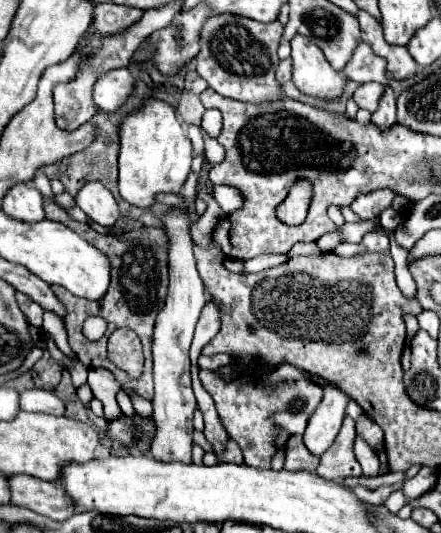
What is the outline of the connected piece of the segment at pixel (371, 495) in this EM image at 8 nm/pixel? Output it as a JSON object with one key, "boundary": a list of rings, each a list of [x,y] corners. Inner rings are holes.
{"boundary":[[[397,482],[397,484],[393,484],[393,486],[379,486],[379,488],[375,488],[375,490],[369,490],[369,488],[357,484],[357,486],[353,488],[353,492],[355,492],[363,502],[369,502],[369,504],[383,504],[391,492],[401,490],[401,488],[403,488],[403,482]]]}

